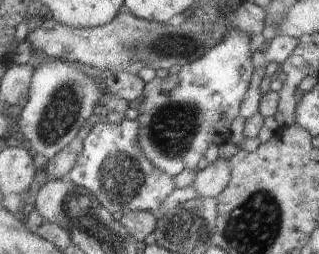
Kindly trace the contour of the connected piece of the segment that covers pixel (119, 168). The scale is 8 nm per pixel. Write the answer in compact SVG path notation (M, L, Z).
M125 119L118 124L101 122L94 124L89 135L82 140L82 151L75 161L76 165L67 174L67 179L75 186L88 190L110 213L149 211L157 215L160 206L171 196L175 188L173 177L153 166L153 163L142 151L140 128L140 122L137 119Z

